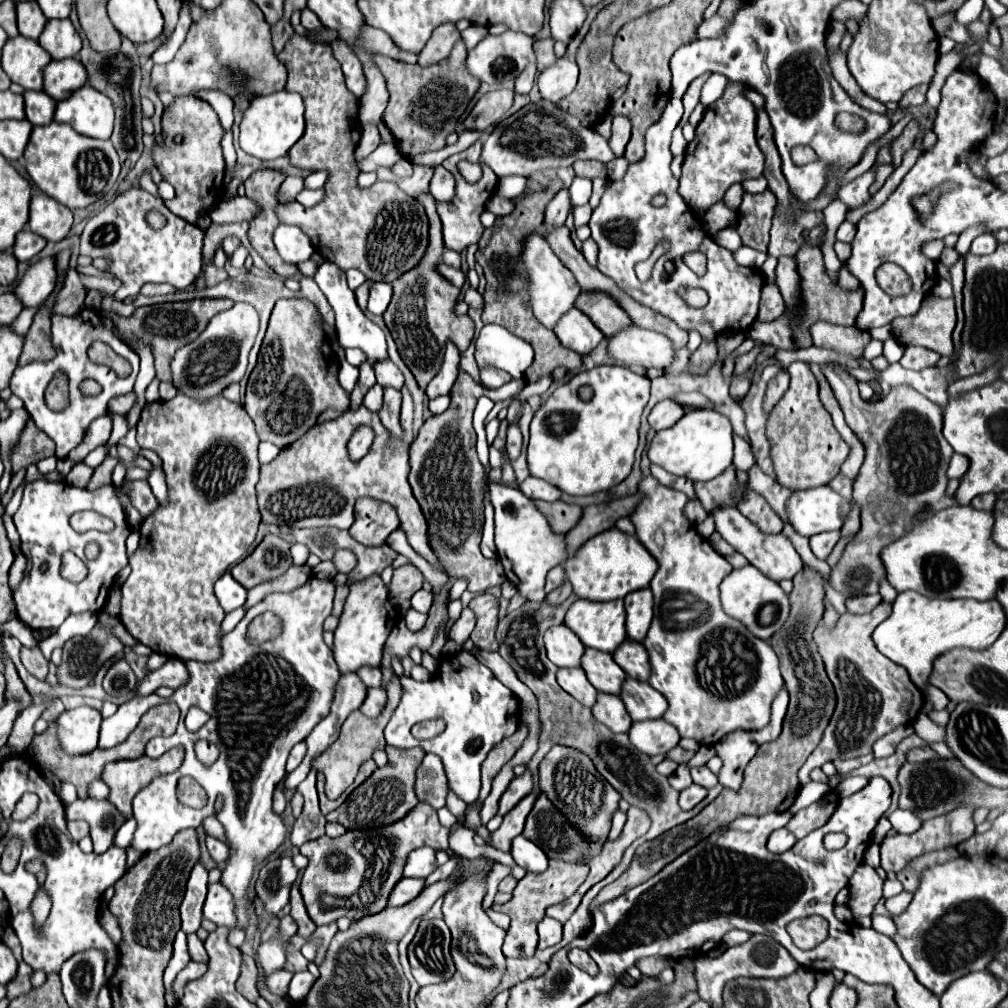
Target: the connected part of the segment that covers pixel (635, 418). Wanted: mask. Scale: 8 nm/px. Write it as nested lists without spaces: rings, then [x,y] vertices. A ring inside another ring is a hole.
[[[600,365],[590,371],[580,371],[562,383],[550,399],[534,413],[530,423],[530,443],[528,443],[528,467],[534,477],[540,477],[568,495],[594,495],[608,491],[628,477],[634,465],[634,451],[638,447],[638,427],[644,405],[650,397],[650,379],[638,375],[620,365]],[[590,385],[594,395],[590,401],[578,397],[578,389]]]

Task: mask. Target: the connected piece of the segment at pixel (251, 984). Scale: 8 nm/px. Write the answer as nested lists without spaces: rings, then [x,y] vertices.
[[[244,955],[244,963],[242,963],[242,973],[240,979],[236,983],[238,991],[250,1001],[256,1003],[256,999],[260,997],[258,989],[256,989],[256,981],[258,981],[258,971],[256,971],[256,963],[252,955]]]

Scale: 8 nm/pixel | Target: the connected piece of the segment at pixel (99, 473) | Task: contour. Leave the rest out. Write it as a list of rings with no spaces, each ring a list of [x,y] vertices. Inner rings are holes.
[[[108,455],[108,457],[104,459],[104,463],[94,469],[94,475],[92,475],[92,479],[90,479],[90,483],[88,483],[86,489],[92,491],[92,489],[96,489],[96,487],[102,487],[102,485],[112,483],[112,481],[110,481],[110,475],[112,475],[116,463],[118,463],[118,459],[112,457],[112,455]]]

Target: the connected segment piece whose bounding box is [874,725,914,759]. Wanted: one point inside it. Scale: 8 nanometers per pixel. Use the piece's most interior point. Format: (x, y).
(883, 747)

